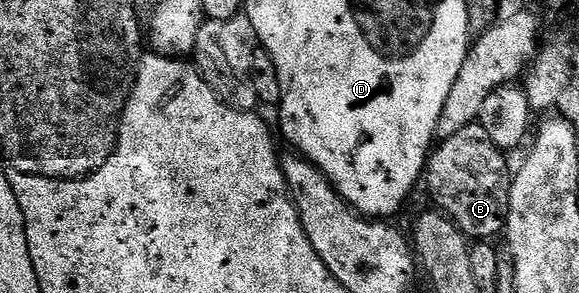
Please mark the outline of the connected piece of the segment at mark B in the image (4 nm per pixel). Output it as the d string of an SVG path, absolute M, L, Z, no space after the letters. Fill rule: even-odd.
M480 121L472 122L470 126L464 126L459 128L459 132L455 132L455 136L444 139L440 143L441 147L433 154L433 159L426 161L426 170L423 175L425 185L427 184L427 190L432 200L438 205L436 206L440 211L446 215L456 224L457 227L465 234L465 236L471 240L491 240L493 236L501 234L505 228L505 222L509 217L509 204L510 204L510 184L512 182L511 166L505 163L506 155L494 144L491 140L491 136L487 136L487 128L483 128Z

